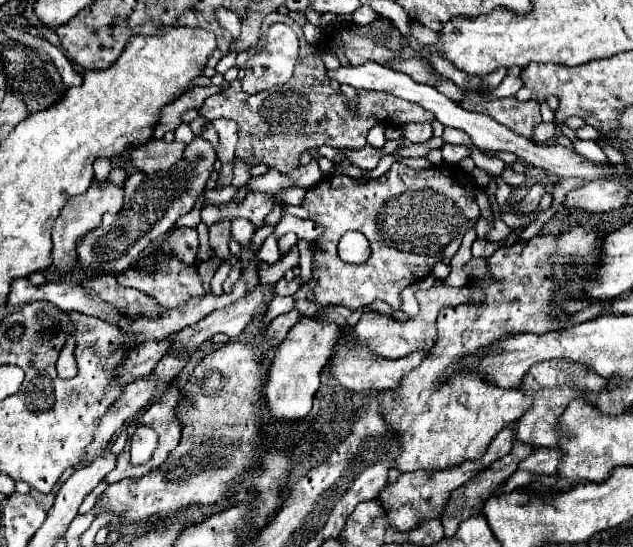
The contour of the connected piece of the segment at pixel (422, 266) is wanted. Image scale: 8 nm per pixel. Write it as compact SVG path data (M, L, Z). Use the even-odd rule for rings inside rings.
M393 163L381 179L365 185L347 175L325 177L307 191L301 207L309 211L311 221L323 227L323 235L315 241L313 279L317 287L309 301L319 307L331 303L353 311L375 299L399 309L401 291L429 275L437 261L451 259L479 213L473 177L461 175L451 163L425 171ZM347 231L361 231L369 239L371 257L361 265L343 263L337 255L337 241Z

